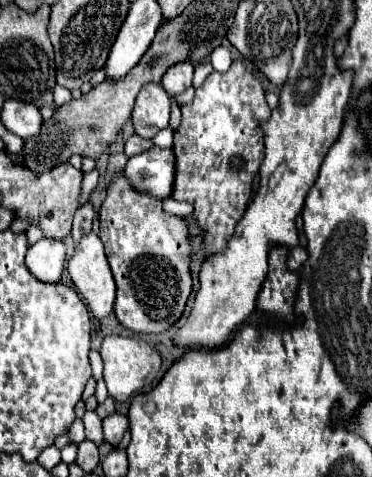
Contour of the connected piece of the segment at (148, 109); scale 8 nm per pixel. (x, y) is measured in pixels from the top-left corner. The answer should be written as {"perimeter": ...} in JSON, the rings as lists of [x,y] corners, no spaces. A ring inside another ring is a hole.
{"perimeter":[[[146,84],[136,96],[132,108],[132,124],[138,136],[154,138],[170,120],[170,96],[162,92],[160,84]]]}

